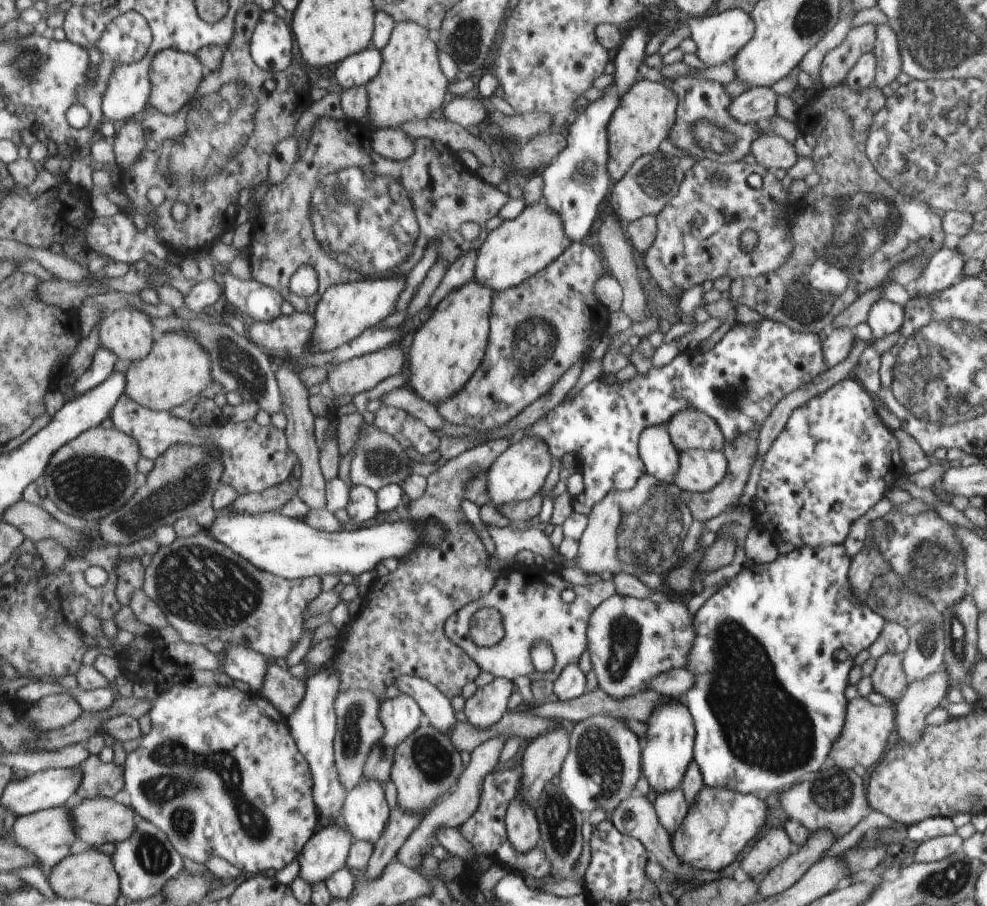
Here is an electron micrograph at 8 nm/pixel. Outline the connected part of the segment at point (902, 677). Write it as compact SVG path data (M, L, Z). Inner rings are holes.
M886 653L877 659L874 672L870 678L873 682L873 690L883 694L889 701L898 701L906 692L909 685L906 673L903 669L903 653Z

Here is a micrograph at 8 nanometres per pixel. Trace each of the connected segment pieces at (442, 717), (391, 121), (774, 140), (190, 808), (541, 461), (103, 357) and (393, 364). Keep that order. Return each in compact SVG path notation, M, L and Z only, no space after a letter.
M406 675L398 677L393 684L401 693L417 699L421 710L436 730L449 734L456 722L455 710L450 705L450 699L434 683L422 677Z
M412 21L395 24L386 46L382 48L383 63L378 74L365 86L369 96L372 132L375 129L400 127L403 122L425 119L438 110L446 98L448 78L438 64L438 48L430 40L426 27Z
M776 134L762 135L752 144L751 153L756 158L758 165L772 170L792 169L796 164L794 144L790 144L784 137Z
M178 684L163 690L151 712L152 730L146 735L136 751L128 754L125 766L126 789L131 796L132 806L143 817L156 823L173 839L174 846L183 857L200 864L207 864L212 857L222 857L241 868L249 876L259 875L268 870L284 870L291 862L300 858L306 845L313 840L320 828L322 815L315 797L315 776L309 759L300 750L297 740L289 727L289 718L264 694L256 690L242 692L240 688L224 687L217 684L202 685L199 688Z
M524 435L524 437L511 444L506 452L503 452L492 466L486 470L488 492L493 499L492 505L506 505L525 501L540 492L548 472L552 470L552 456L550 456L549 444L543 438Z
M100 347L98 349L94 364L92 368L79 377L79 381L76 383L75 390L70 394L70 396L76 392L76 394L81 394L81 396L89 393L91 390L94 390L97 386L104 384L114 373L118 372L118 368L116 364L118 364L118 360L120 360L121 356L118 356L116 351L110 350L106 347Z
M401 344L386 348L349 360L328 374L329 395L360 394L378 386L382 380L402 373L406 365Z

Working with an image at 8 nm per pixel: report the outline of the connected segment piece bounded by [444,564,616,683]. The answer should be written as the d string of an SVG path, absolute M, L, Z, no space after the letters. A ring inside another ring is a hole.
M518 564L502 570L486 598L480 597L478 602L469 602L458 612L450 614L444 623L444 635L467 651L482 671L492 673L495 677L513 681L518 676L528 676L532 681L547 680L554 683L565 666L579 662L587 649L587 628L591 614L599 604L616 594L616 589L611 578L591 585L575 585L564 580L558 570L549 572L545 568L544 565L535 565L533 571L527 571L522 564ZM537 641L548 643L554 653L555 663L549 671L537 671L531 662L530 652L526 651Z

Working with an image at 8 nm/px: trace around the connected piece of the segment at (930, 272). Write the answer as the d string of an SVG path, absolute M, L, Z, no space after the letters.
M942 246L940 250L932 254L922 276L917 278L918 292L915 297L930 298L943 288L957 283L964 276L964 264L967 261L956 247Z

